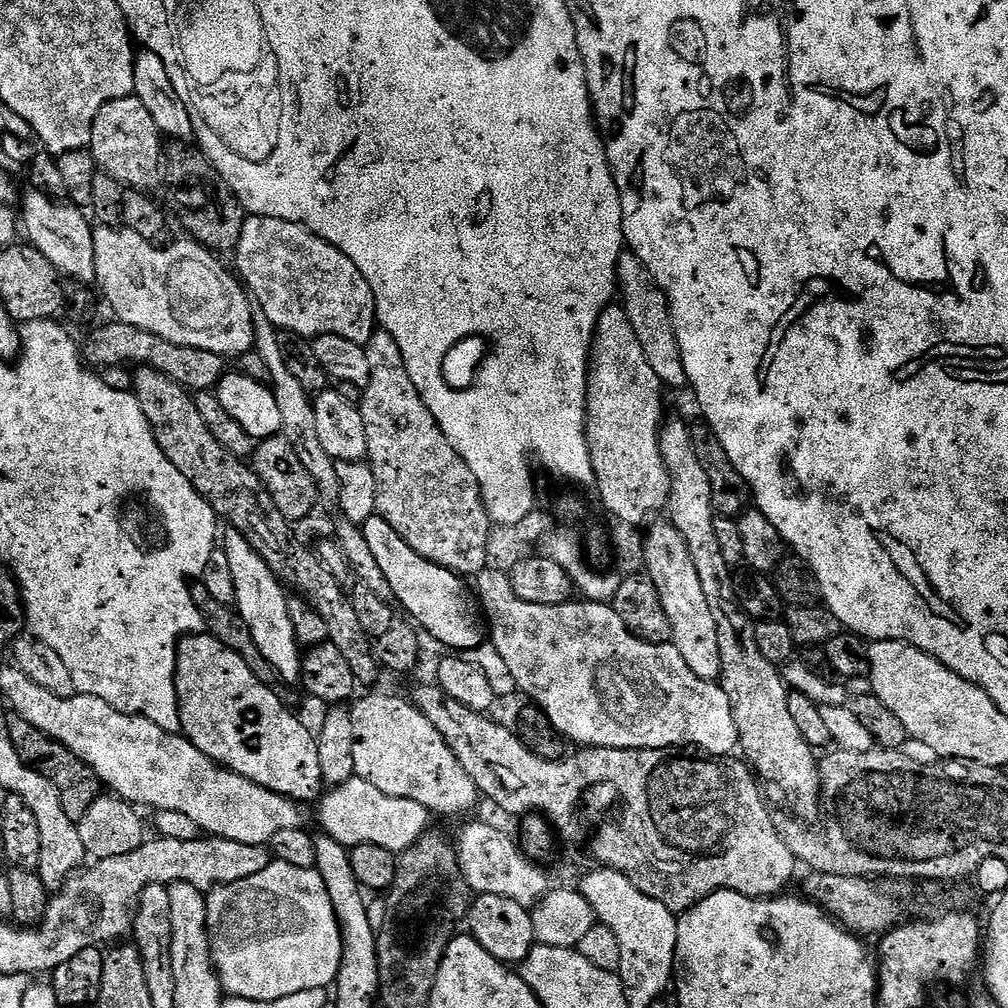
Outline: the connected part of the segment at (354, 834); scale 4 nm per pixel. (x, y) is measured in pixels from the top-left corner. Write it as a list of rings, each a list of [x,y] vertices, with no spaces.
[[[359,778],[325,791],[318,801],[318,807],[319,831],[349,850],[354,846],[373,844],[386,846],[386,850],[399,854],[414,846],[414,842],[418,842],[418,838],[422,838],[430,828],[427,808],[418,806],[418,802],[410,802],[410,798],[382,794],[378,786],[370,786],[370,782]]]

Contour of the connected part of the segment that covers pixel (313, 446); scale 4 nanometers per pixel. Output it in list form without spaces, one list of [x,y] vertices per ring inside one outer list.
[[[262,314],[255,317],[255,322],[254,351],[260,355],[262,362],[266,362],[272,375],[270,387],[278,398],[278,411],[282,413],[282,434],[290,442],[290,446],[294,446],[298,458],[302,458],[302,466],[306,466],[306,470],[310,470],[310,478],[314,478],[317,493],[323,499],[325,496],[326,499],[335,501],[340,487],[336,469],[337,461],[332,460],[330,454],[326,454],[326,450],[322,450],[322,442],[318,439],[318,425],[314,419],[313,397],[302,388],[301,383],[291,373],[288,361],[283,356],[283,346],[278,344],[278,329]]]

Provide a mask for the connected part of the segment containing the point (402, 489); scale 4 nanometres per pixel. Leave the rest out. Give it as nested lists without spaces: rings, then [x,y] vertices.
[[[383,330],[373,332],[366,345],[368,357],[370,358],[370,383],[362,389],[360,397],[359,409],[362,414],[362,426],[366,426],[366,446],[368,447],[367,463],[370,465],[374,478],[376,479],[376,510],[379,516],[394,529],[410,546],[410,550],[414,550],[418,554],[422,554],[422,558],[426,558],[430,562],[434,562],[438,566],[442,566],[446,570],[455,572],[464,578],[475,577],[476,573],[484,571],[488,567],[487,562],[487,536],[494,527],[492,519],[488,517],[488,511],[484,505],[484,500],[480,497],[480,487],[474,478],[474,474],[470,470],[470,466],[466,464],[463,458],[458,454],[458,450],[454,450],[454,446],[450,444],[446,438],[446,434],[442,432],[438,426],[438,422],[434,418],[434,414],[430,414],[430,410],[426,406],[426,402],[422,402],[422,398],[418,394],[418,390],[414,386],[414,382],[410,382],[410,374],[406,374],[406,366],[404,365],[404,355],[398,346],[398,342],[394,342],[391,334]]]

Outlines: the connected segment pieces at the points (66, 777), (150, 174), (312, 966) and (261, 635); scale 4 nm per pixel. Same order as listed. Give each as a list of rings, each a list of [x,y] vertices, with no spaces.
[[[8,712],[8,733],[10,742],[14,742],[14,750],[18,750],[18,758],[22,758],[22,762],[38,774],[50,778],[54,786],[58,786],[66,818],[79,822],[86,814],[86,810],[90,810],[92,803],[102,795],[102,785],[94,770],[86,766],[86,762],[82,762],[82,758],[75,756],[69,748],[42,734],[42,730],[38,730],[30,722],[26,722],[26,718],[22,718],[17,712]]]
[[[134,94],[106,102],[92,123],[90,151],[99,171],[114,178],[125,188],[152,190],[162,184],[162,133],[150,118],[150,110]]]
[[[276,858],[266,866],[266,870],[262,870],[250,878],[242,878],[242,882],[219,884],[218,887],[207,893],[206,899],[208,901],[208,941],[212,951],[212,965],[216,968],[221,989],[228,996],[270,1002],[278,998],[286,998],[286,994],[302,994],[302,990],[318,990],[319,988],[328,990],[335,985],[336,975],[340,972],[340,963],[342,962],[340,924],[336,921],[334,906],[330,906],[330,894],[326,890],[326,882],[322,882],[322,878],[316,873],[315,868],[294,866],[290,862]]]
[[[231,534],[223,537],[222,550],[226,558],[230,558],[230,570],[234,573],[236,603],[234,605],[240,617],[250,626],[250,634],[254,634],[254,642],[266,662],[270,662],[273,673],[280,676],[288,686],[301,683],[300,666],[302,663],[302,647],[295,638],[293,609],[288,606],[289,593],[279,576],[272,573],[272,567],[260,556],[258,550],[243,534]]]

